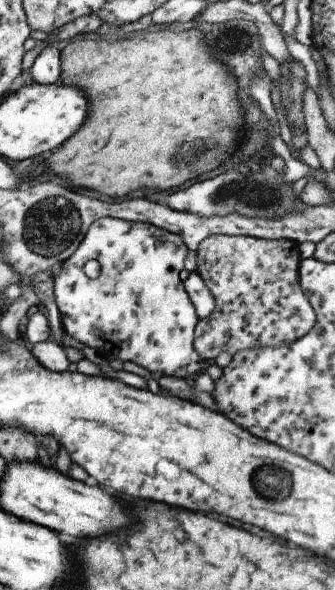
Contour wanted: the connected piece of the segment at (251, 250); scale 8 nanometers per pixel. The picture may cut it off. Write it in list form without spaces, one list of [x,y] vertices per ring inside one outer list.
[[[217,234],[205,238],[196,249],[196,272],[217,300],[209,317],[200,320],[195,328],[195,350],[207,363],[213,363],[219,354],[233,356],[241,350],[258,347],[289,345],[303,338],[315,325],[314,303],[303,293],[299,283],[299,266],[302,257],[299,244],[286,239],[261,239],[251,236]]]

